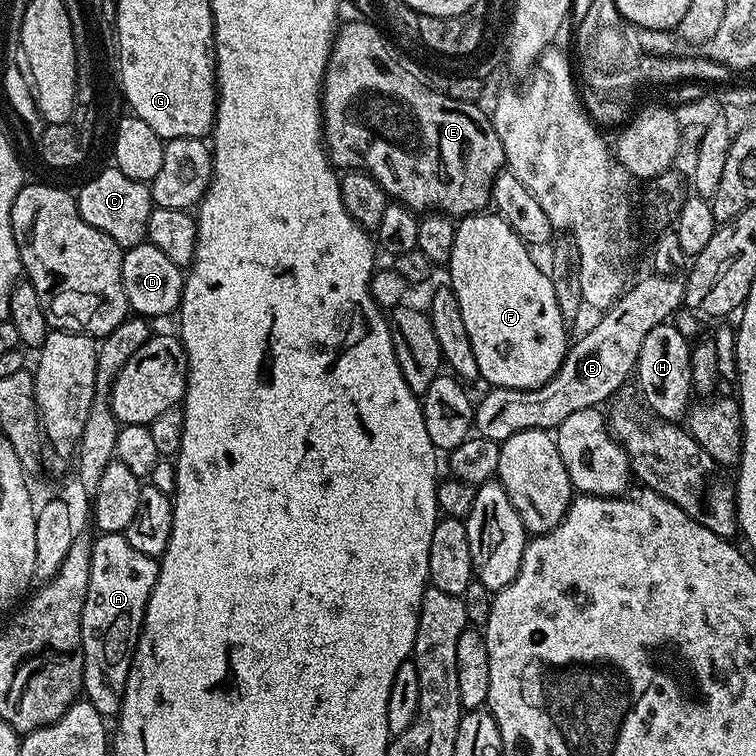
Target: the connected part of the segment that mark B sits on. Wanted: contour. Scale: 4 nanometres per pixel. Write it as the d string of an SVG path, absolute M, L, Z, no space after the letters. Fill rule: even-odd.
M651 275L642 277L636 285L633 283L601 315L604 317L577 344L575 341L569 347L558 374L550 382L526 390L489 387L474 408L475 431L487 439L502 442L522 430L554 430L578 410L600 408L603 400L610 399L635 373L642 338L654 326L671 321L683 305L683 279L675 275Z

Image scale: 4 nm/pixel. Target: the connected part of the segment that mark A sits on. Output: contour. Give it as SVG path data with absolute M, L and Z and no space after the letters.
M106 532L97 535L92 542L90 558L90 582L86 586L86 602L82 606L82 650L84 651L83 695L105 718L115 718L120 714L124 683L128 677L128 666L140 637L140 627L144 621L144 611L150 594L156 585L160 565L142 550L134 550L123 532Z

